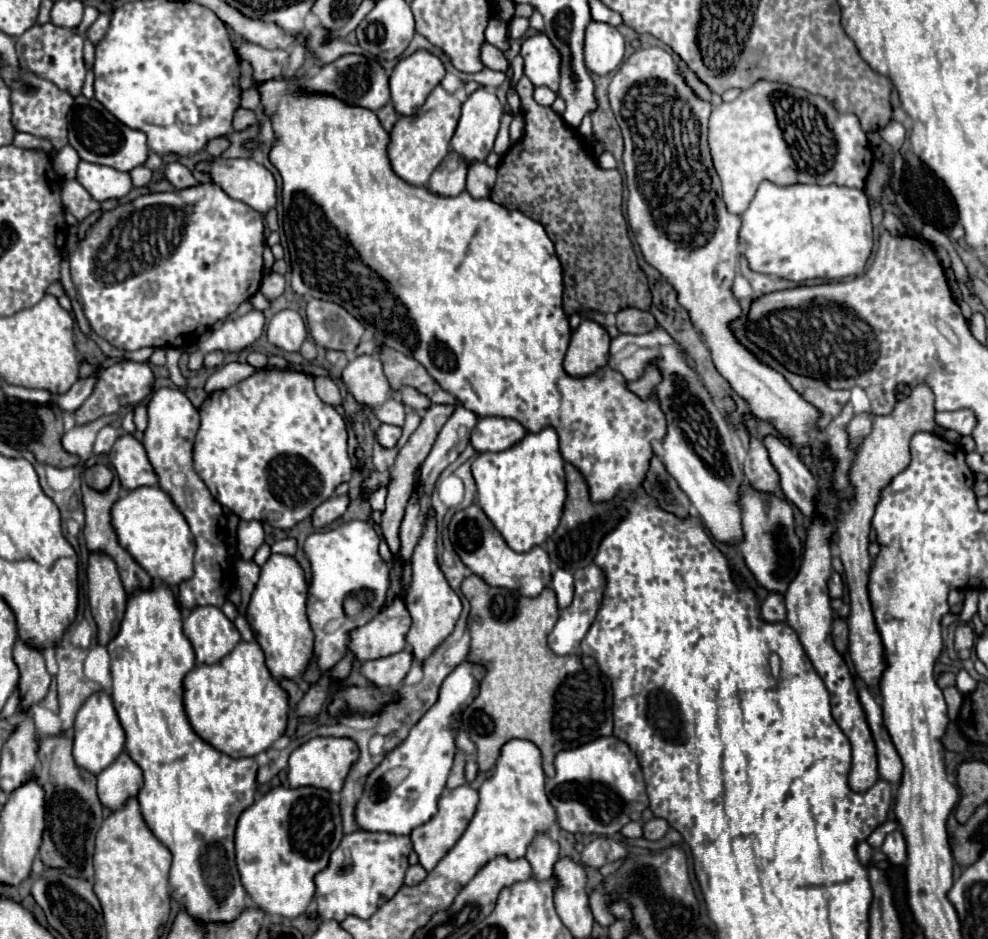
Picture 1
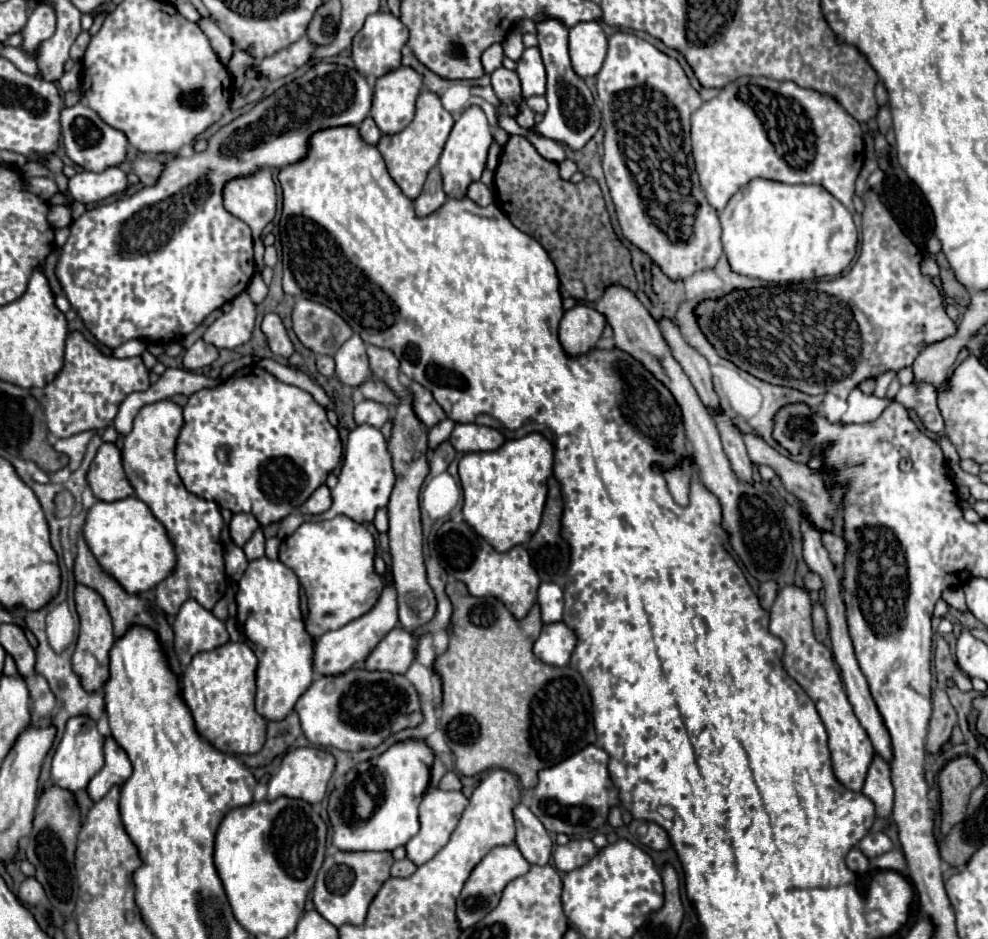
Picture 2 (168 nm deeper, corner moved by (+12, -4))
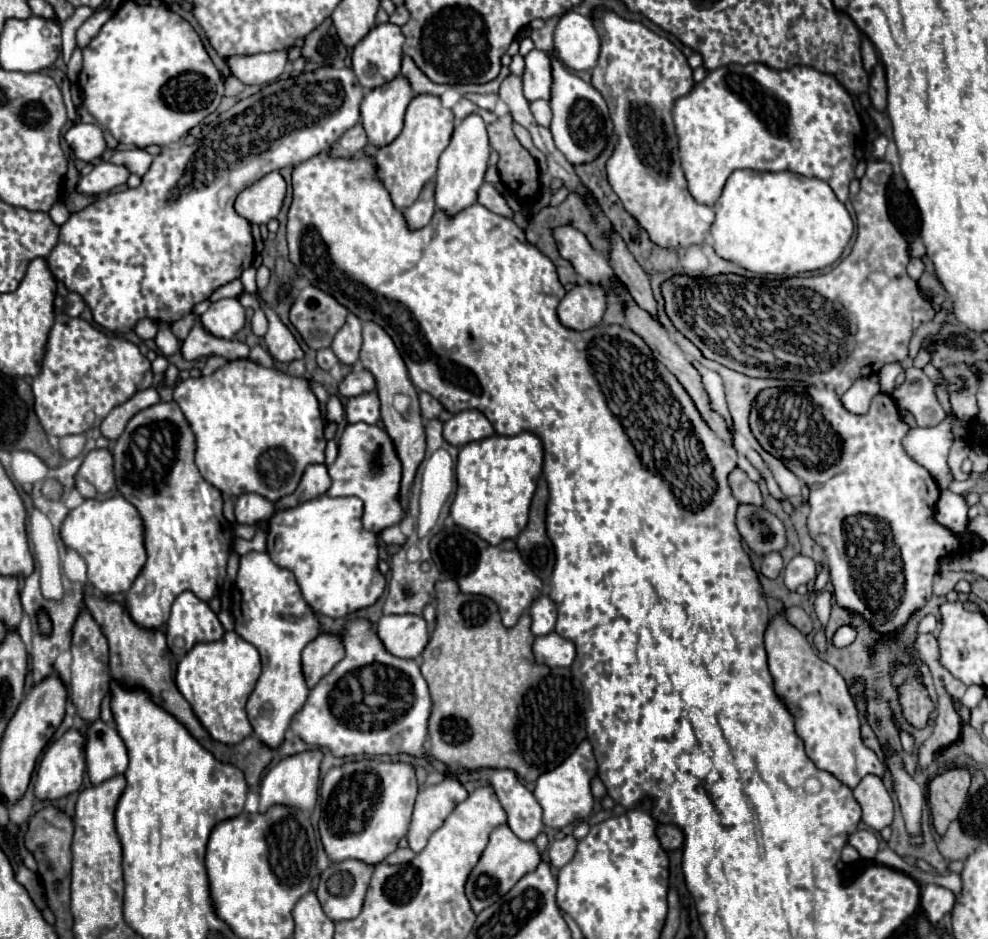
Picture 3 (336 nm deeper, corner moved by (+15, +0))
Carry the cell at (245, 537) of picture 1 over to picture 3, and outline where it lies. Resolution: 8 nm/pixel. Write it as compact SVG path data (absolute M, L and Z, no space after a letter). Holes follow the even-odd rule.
M241 494L235 502L237 524L255 524L259 520L273 516L273 512L273 504L259 494Z

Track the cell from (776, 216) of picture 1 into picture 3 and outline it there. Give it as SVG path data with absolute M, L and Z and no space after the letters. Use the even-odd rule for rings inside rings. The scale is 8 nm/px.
M735 170L727 180L721 198L715 204L711 242L721 258L739 264L745 270L759 274L795 276L831 266L843 254L845 246L853 236L853 230L853 220L847 208L835 198L827 182L819 178L805 178L793 172Z

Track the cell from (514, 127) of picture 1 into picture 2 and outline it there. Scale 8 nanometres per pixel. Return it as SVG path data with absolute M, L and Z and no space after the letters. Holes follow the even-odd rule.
M544 20L538 26L538 48L542 52L542 60L548 72L548 90L546 90L546 100L548 100L548 112L544 114L544 120L534 126L534 132L538 132L544 138L556 140L562 146L568 146L570 150L582 150L586 142L600 130L602 126L602 116L598 106L594 104L592 92L584 84L580 76L574 74L570 66L570 56L568 56L568 30L564 24L558 20Z

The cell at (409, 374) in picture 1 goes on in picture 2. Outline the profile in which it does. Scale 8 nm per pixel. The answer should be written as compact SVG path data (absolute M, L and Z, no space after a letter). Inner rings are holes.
M410 382L408 388L410 388L412 396L414 396L414 410L416 410L418 418L420 418L428 428L436 426L438 422L442 422L442 420L446 418L444 410L436 404L432 392L428 392L424 386L420 386L420 384L416 384L416 382Z

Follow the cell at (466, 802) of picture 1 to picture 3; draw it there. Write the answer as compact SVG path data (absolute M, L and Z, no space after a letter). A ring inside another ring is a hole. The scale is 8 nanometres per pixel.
M445 778L441 784L423 788L417 794L413 820L409 826L409 848L413 852L421 852L429 842L429 836L441 828L443 820L451 814L451 810L467 798L467 790L459 780Z

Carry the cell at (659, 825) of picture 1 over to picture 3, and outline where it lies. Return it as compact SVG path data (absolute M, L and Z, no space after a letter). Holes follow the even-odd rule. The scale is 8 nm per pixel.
M659 824L657 826L657 838L659 838L661 848L665 848L665 850L675 850L675 848L681 848L681 844L683 844L683 834L673 824L667 824L667 826Z

